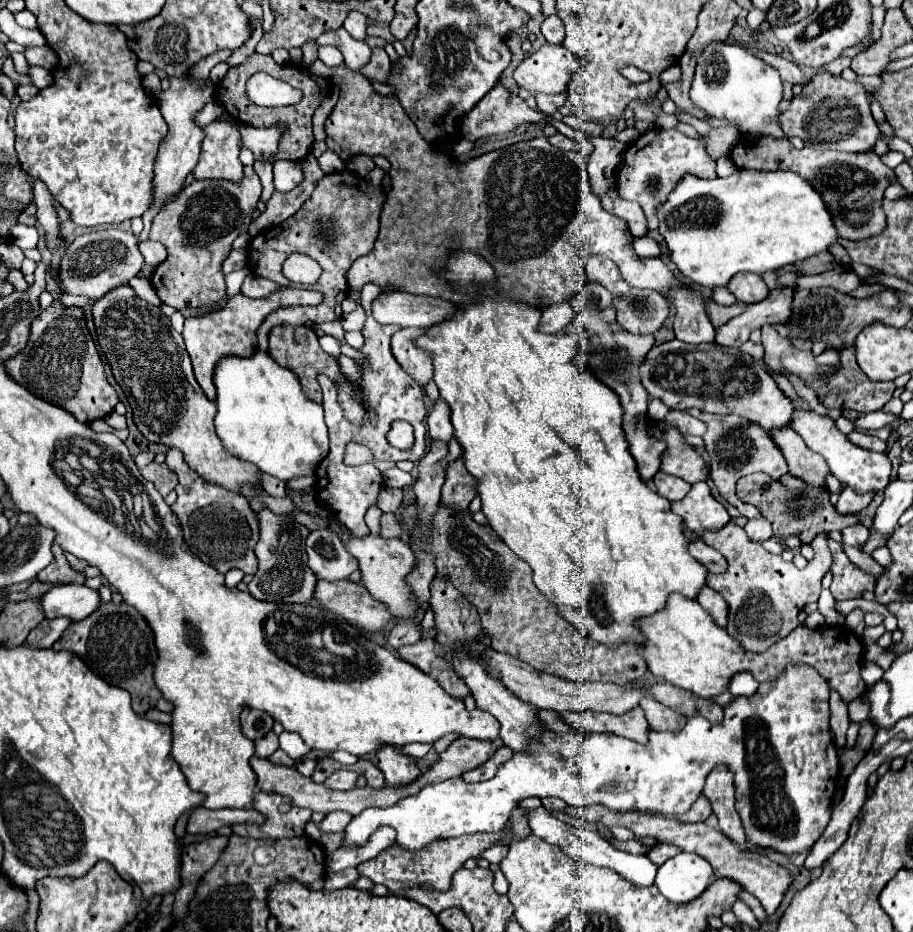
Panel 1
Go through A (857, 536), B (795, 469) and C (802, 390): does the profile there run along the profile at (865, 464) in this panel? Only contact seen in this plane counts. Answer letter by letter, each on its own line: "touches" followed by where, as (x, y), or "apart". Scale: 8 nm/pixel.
A: apart
B: touches (810, 448)
C: touches (819, 414)

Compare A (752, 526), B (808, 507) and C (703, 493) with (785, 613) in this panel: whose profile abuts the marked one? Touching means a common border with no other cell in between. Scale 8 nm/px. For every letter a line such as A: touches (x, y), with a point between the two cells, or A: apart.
A: touches (749, 538)
B: touches (816, 536)
C: touches (713, 529)

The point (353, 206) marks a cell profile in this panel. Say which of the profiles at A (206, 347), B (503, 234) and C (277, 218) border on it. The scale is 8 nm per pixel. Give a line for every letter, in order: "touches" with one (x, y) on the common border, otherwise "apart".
A: touches (316, 290)
B: touches (372, 247)
C: touches (295, 212)

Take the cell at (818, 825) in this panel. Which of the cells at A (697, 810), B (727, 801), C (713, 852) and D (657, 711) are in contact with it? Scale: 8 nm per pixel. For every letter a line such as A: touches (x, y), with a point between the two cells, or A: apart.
A: touches (690, 807)
B: touches (735, 795)
C: touches (647, 812)
D: touches (668, 729)

